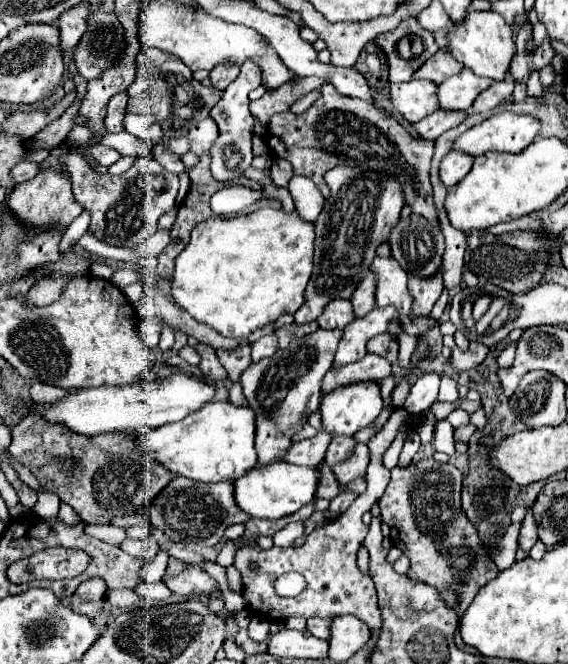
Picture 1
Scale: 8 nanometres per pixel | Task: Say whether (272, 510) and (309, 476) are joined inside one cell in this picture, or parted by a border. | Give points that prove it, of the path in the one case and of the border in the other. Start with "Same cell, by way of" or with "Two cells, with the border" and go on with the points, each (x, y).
Same cell, by way of (290, 492)

